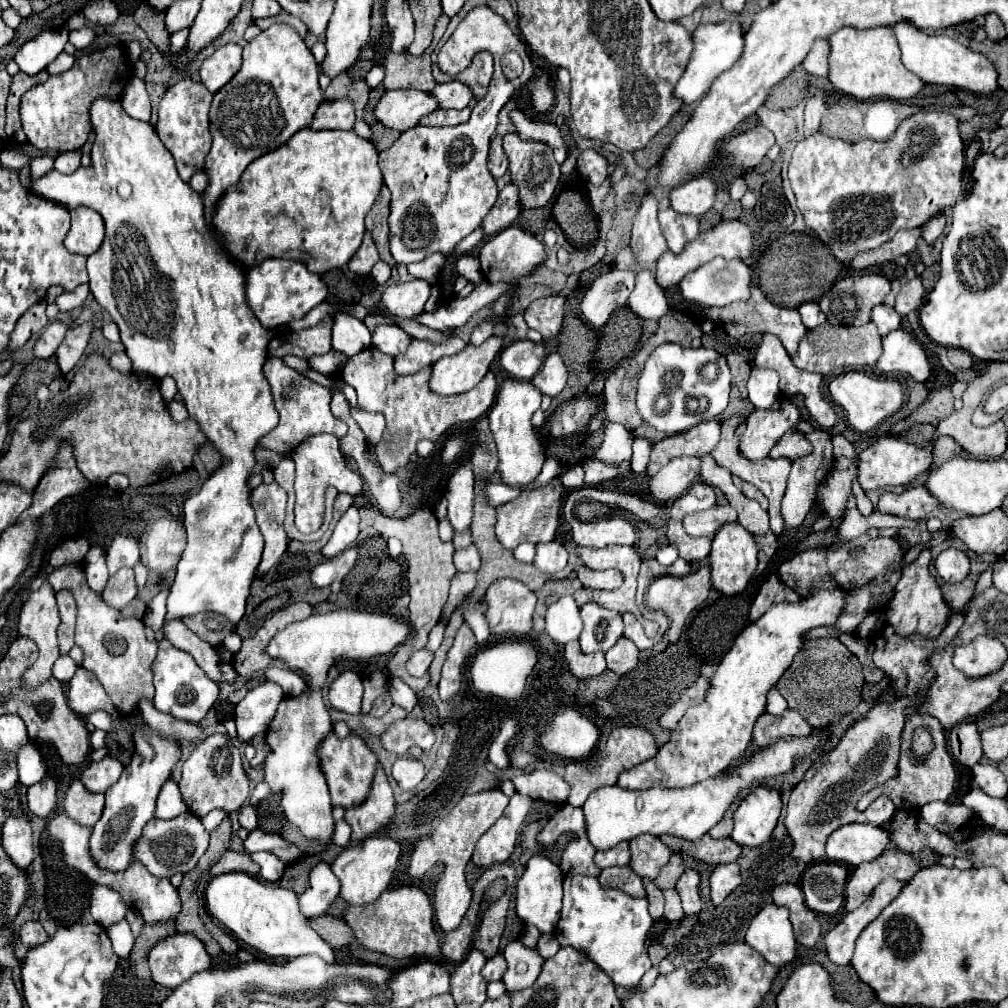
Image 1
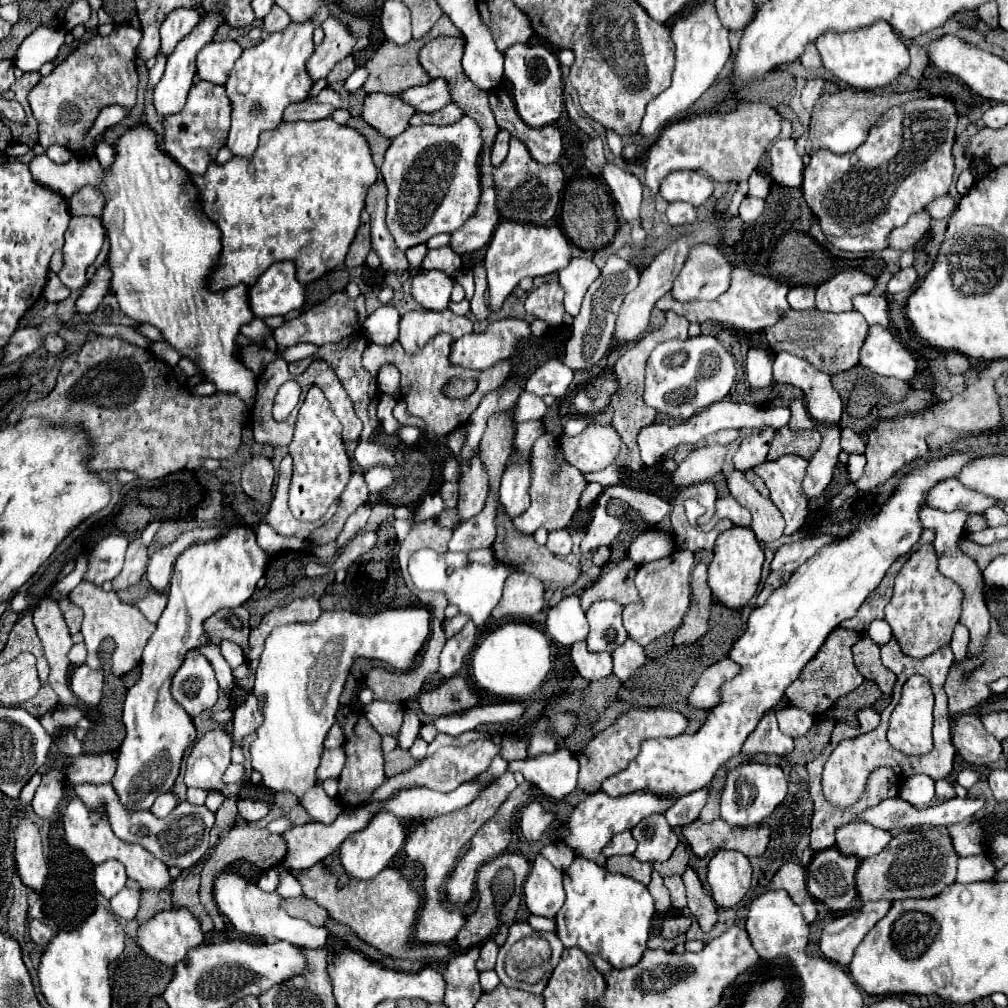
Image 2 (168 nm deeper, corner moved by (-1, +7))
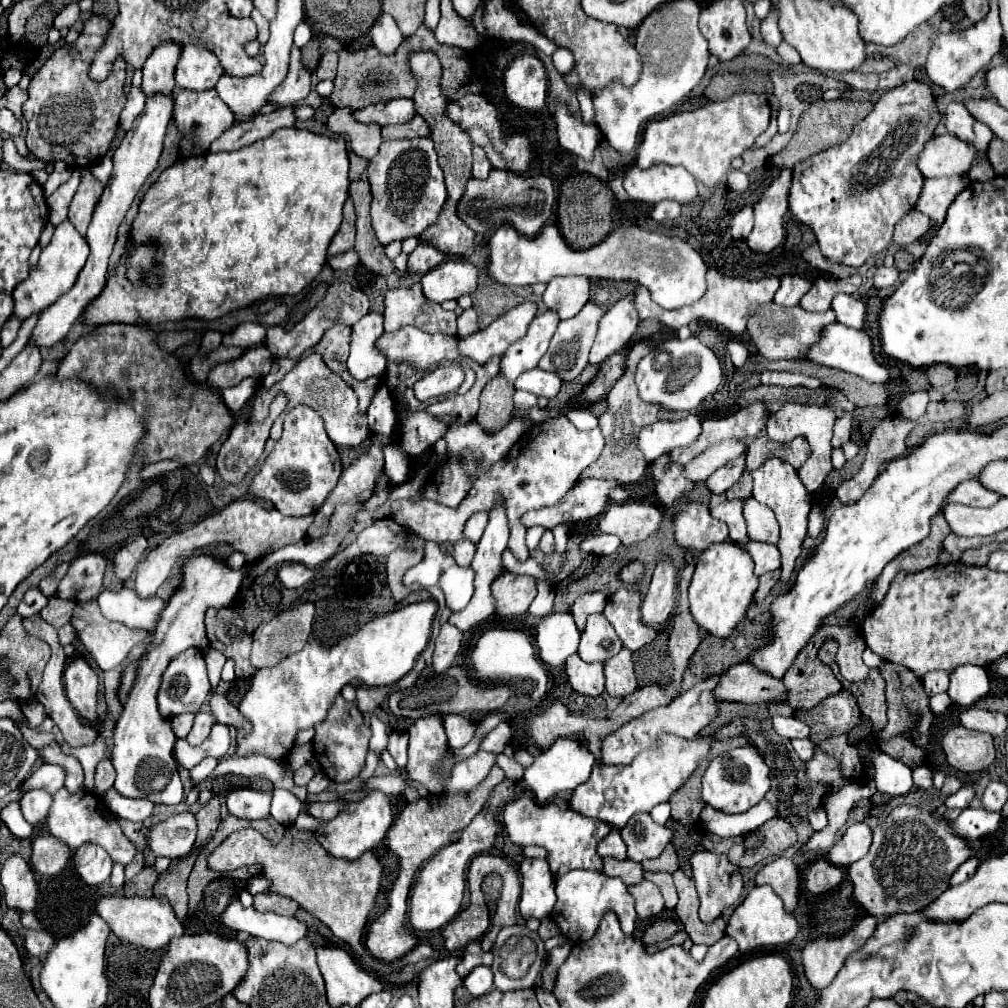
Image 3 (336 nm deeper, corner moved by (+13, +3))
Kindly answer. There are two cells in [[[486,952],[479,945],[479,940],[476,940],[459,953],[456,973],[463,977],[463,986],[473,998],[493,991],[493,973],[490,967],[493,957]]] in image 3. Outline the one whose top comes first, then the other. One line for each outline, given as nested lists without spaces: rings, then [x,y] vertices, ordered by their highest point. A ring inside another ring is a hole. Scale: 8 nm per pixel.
[[[479,940],[471,942],[459,953],[460,961],[456,967],[456,973],[460,977],[466,977],[470,974],[472,969],[479,967],[479,965],[490,966],[493,963],[492,954],[486,953],[479,945]]]
[[[479,965],[470,971],[468,976],[463,977],[463,986],[470,995],[481,997],[493,991],[493,973],[490,966]]]

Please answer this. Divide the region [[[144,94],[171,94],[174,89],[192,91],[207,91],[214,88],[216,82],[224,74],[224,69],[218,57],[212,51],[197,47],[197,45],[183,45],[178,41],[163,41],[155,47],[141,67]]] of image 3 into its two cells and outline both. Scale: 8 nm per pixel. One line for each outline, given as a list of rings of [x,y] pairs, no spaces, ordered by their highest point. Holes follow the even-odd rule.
[[[163,41],[155,47],[141,67],[144,94],[171,94],[175,86],[175,70],[184,45],[178,41]]]
[[[184,45],[175,70],[176,89],[207,91],[214,88],[224,74],[218,57],[212,51]]]

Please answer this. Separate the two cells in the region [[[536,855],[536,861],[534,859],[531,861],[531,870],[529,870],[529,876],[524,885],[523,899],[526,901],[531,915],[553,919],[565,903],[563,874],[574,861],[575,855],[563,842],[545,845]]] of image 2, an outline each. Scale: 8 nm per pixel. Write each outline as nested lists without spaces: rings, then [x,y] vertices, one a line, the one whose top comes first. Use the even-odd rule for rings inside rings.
[[[563,842],[545,845],[539,852],[546,857],[556,869],[563,871],[563,873],[567,871],[567,868],[575,858],[574,853]]]
[[[540,852],[532,859],[526,879],[523,899],[531,915],[553,919],[563,907],[566,892],[563,887],[563,871],[559,871]]]

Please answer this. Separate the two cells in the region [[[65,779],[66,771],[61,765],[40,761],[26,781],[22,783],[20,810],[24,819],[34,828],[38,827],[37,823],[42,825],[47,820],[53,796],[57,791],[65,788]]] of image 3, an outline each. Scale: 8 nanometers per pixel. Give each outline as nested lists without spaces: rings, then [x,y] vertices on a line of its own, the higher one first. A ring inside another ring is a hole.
[[[40,761],[35,770],[22,783],[23,792],[30,789],[45,790],[51,795],[65,788],[66,771],[61,765],[50,764],[48,761]]]
[[[30,789],[22,794],[19,800],[20,810],[24,819],[34,828],[38,827],[37,823],[44,823],[50,806],[53,803],[53,795],[41,789]]]

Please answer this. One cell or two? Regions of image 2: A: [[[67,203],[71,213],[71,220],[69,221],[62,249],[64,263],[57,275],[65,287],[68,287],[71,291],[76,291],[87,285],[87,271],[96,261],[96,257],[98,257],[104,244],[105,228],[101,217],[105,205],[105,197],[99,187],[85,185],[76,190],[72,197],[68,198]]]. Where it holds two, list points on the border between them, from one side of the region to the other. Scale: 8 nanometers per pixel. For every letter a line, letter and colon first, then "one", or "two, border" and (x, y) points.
A: two, border (71, 216), (91, 215), (100, 218)

